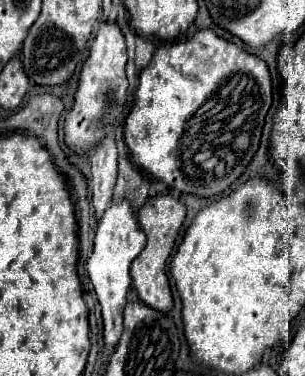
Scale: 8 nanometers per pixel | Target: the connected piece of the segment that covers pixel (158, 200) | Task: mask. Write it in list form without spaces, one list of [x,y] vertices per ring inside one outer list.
[[[165,193],[165,195],[155,195],[151,199],[147,199],[147,203],[139,209],[139,223],[147,235],[147,245],[145,249],[137,255],[137,259],[131,265],[131,279],[133,279],[133,289],[137,291],[137,297],[143,303],[149,303],[149,307],[157,309],[157,311],[171,311],[173,309],[173,295],[171,295],[171,287],[169,287],[169,279],[165,273],[165,265],[167,259],[173,251],[177,233],[185,221],[185,205],[179,197]]]

